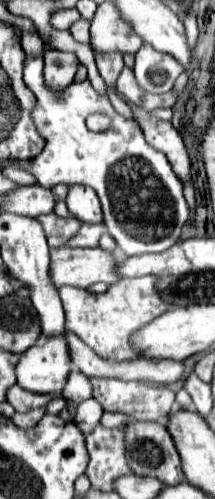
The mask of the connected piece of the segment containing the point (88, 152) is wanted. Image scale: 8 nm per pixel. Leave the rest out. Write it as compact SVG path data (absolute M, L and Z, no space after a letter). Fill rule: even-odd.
M27 57L23 81L37 99L31 115L37 131L45 139L45 147L33 159L31 167L37 183L47 189L55 183L91 185L103 205L107 233L127 257L159 253L175 245L189 219L183 185L175 177L169 161L165 161L165 155L145 143L139 125L133 119L121 117L107 97L97 95L89 79L71 83L65 97L57 101L49 89L45 89L41 57ZM93 113L109 115L111 127L101 133L89 131L85 127L85 119Z

